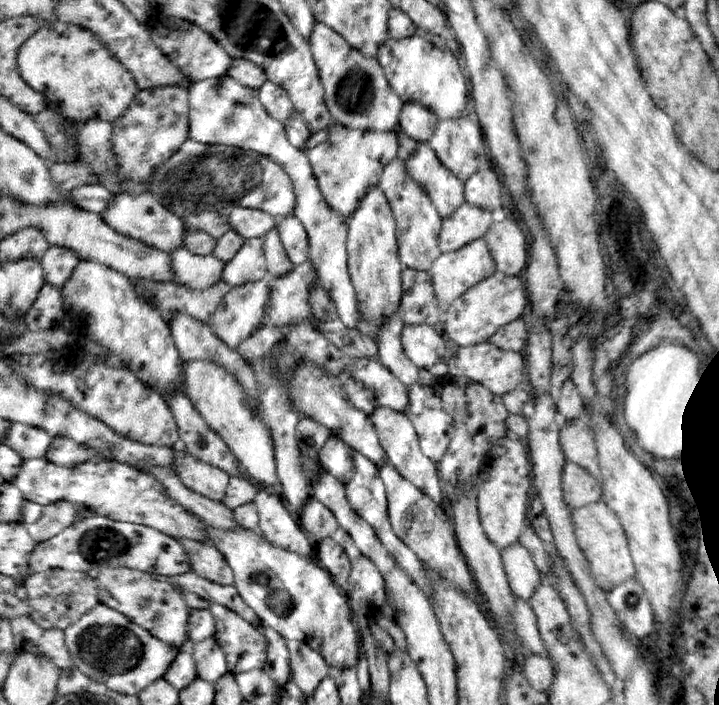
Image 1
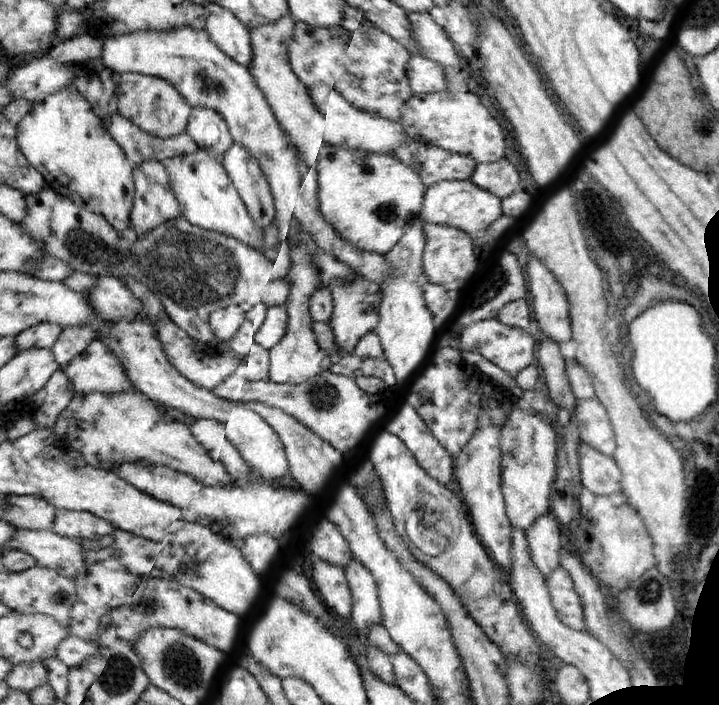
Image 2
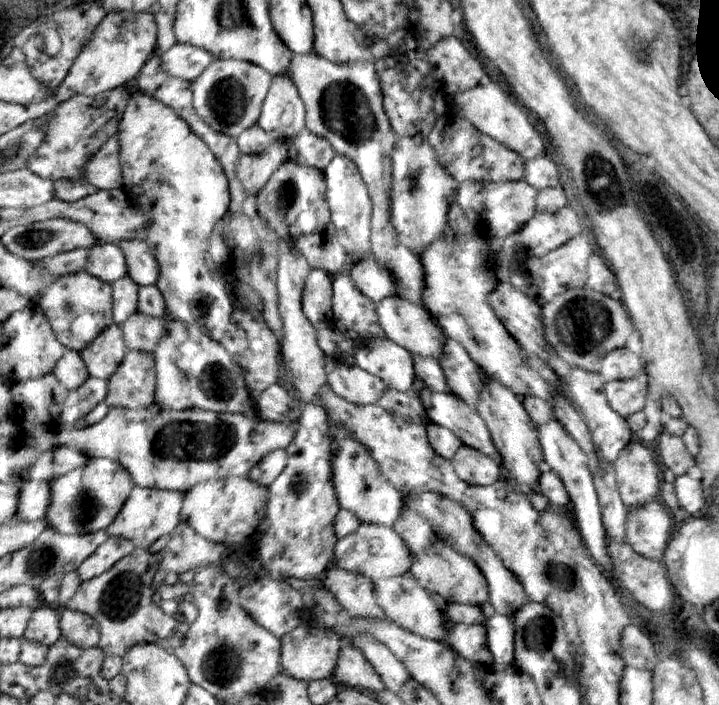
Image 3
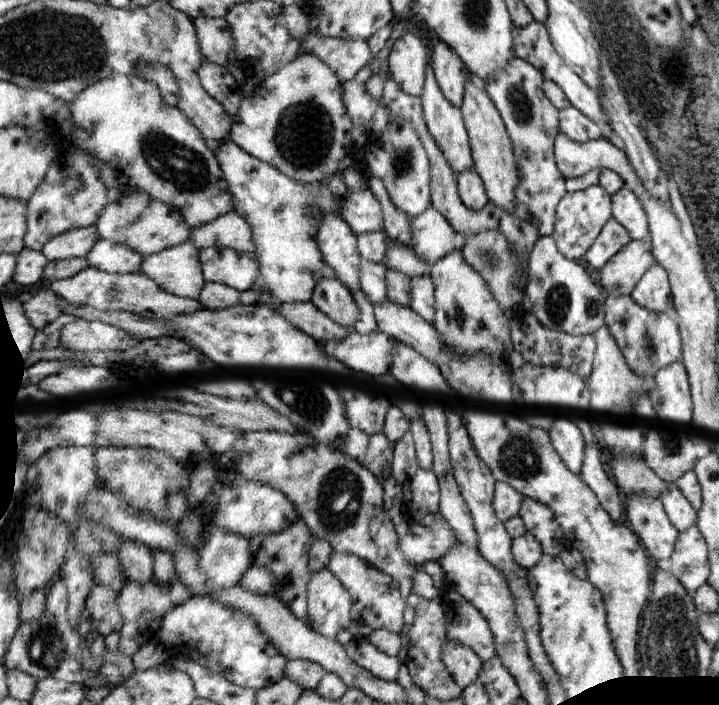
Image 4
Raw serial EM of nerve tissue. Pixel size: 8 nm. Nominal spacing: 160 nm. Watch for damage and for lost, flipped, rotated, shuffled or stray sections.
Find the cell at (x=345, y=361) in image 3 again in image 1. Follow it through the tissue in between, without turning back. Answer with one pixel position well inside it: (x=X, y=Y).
(x=169, y=296)

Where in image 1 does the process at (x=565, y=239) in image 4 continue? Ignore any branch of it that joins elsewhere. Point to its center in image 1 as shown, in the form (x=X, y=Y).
(x=471, y=222)

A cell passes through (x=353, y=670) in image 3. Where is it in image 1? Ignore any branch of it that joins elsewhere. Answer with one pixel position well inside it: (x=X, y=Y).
(x=209, y=564)

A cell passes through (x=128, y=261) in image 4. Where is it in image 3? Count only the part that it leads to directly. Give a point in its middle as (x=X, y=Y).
(x=79, y=305)

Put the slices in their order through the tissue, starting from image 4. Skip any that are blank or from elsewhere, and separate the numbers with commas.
4, 1, 2, 3

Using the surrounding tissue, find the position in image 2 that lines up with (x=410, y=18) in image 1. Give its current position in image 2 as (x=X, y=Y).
(x=439, y=75)

